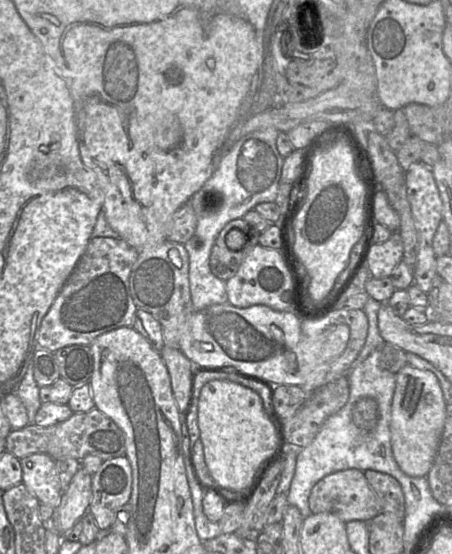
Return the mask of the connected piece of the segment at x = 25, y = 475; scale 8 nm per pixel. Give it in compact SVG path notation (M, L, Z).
M34 453L20 459L22 484L42 505L56 508L64 489L56 468L55 459L45 453Z

